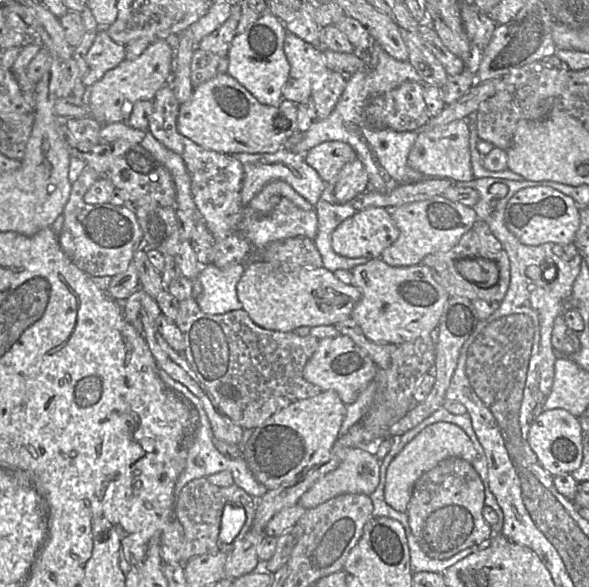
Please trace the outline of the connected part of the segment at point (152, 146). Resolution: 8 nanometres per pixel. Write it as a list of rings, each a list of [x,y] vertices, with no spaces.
[[[149,132],[140,144],[170,172],[176,188],[176,207],[185,212],[196,212],[191,196],[190,174],[181,157],[161,145]]]

